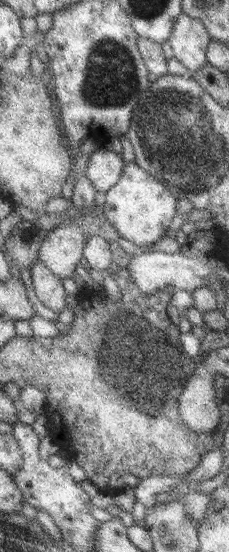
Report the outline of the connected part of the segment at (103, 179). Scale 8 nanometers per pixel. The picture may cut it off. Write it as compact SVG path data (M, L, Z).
M104 144L89 158L90 164L86 167L86 176L97 191L105 194L120 182L124 171L127 170L127 163L122 160L121 153L112 151Z

